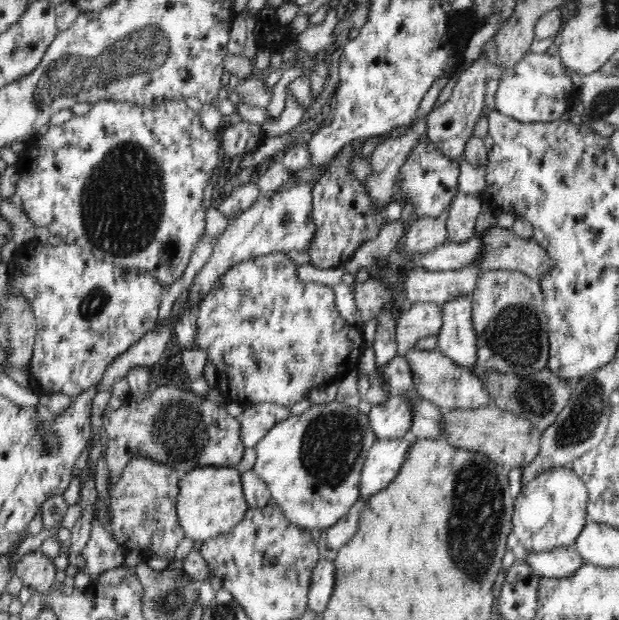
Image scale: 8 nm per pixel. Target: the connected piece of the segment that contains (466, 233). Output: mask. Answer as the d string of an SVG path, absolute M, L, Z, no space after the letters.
M458 192L453 198L446 218L446 239L453 243L465 243L475 232L475 220L478 219L483 201L481 195L469 195Z

